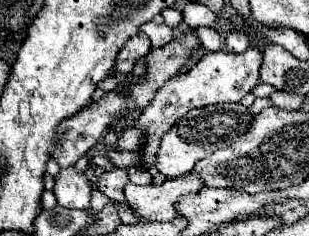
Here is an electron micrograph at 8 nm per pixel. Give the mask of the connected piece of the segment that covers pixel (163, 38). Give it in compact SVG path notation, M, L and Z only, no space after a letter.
M156 16L154 20L142 24L140 30L150 38L150 42L152 42L154 48L160 48L160 46L168 44L168 42L174 38L172 28L168 28L168 26L164 24L164 18L162 18L162 16Z

